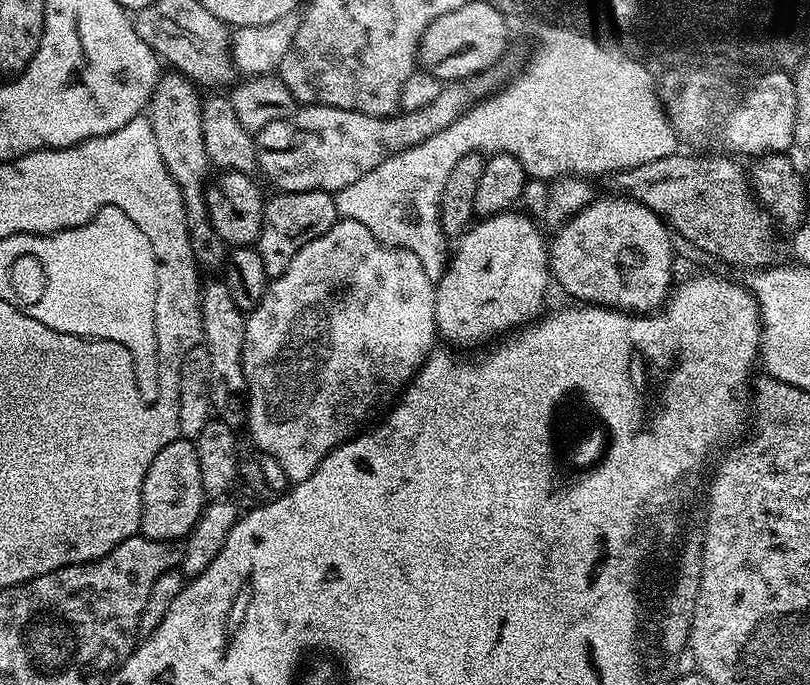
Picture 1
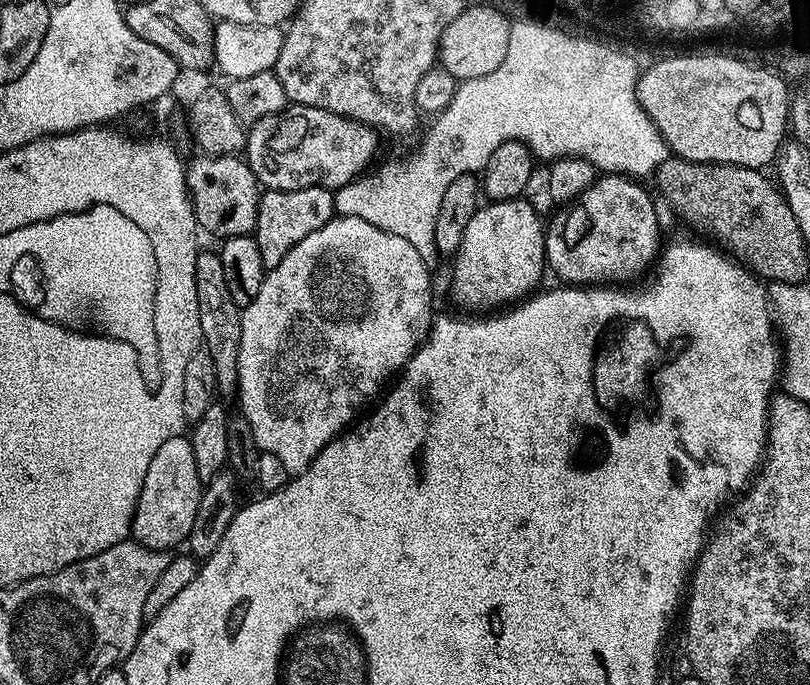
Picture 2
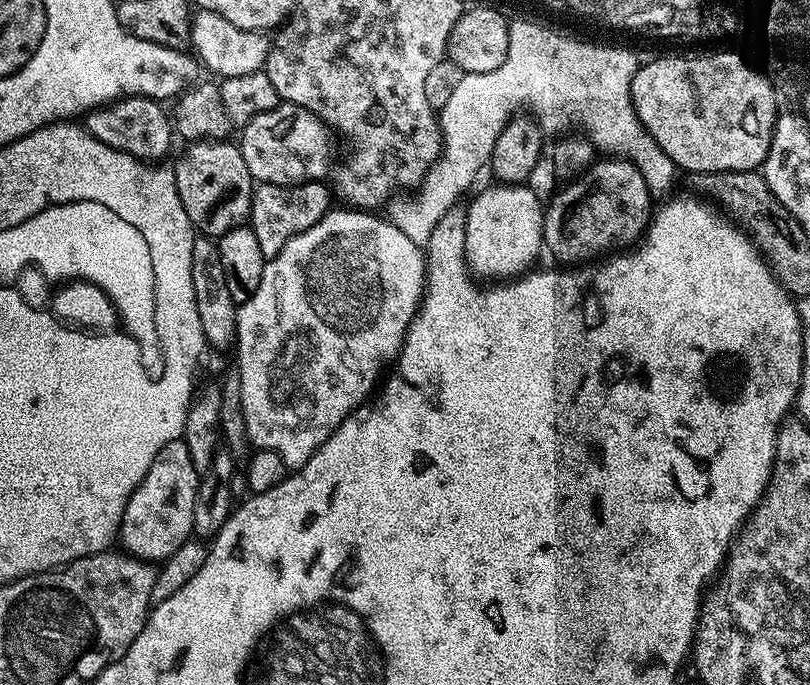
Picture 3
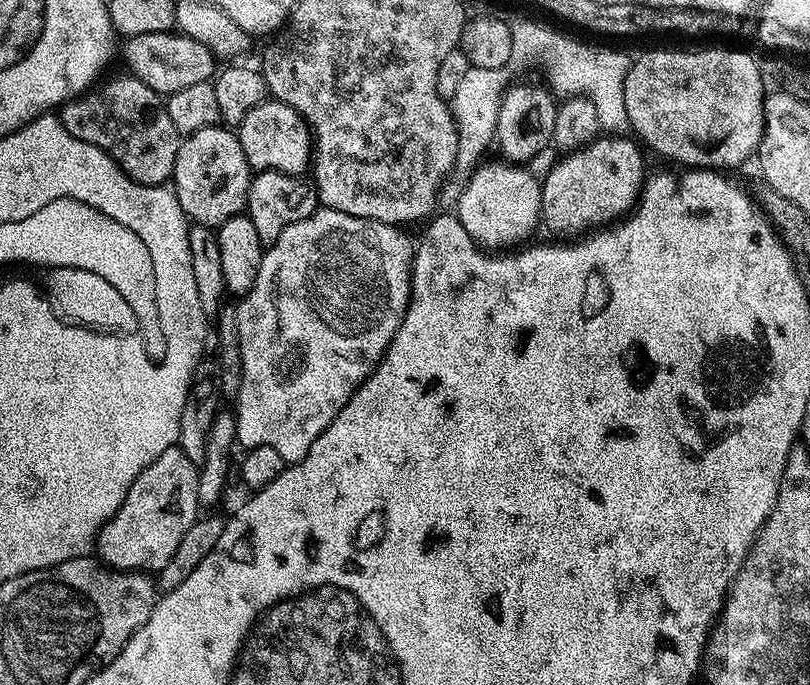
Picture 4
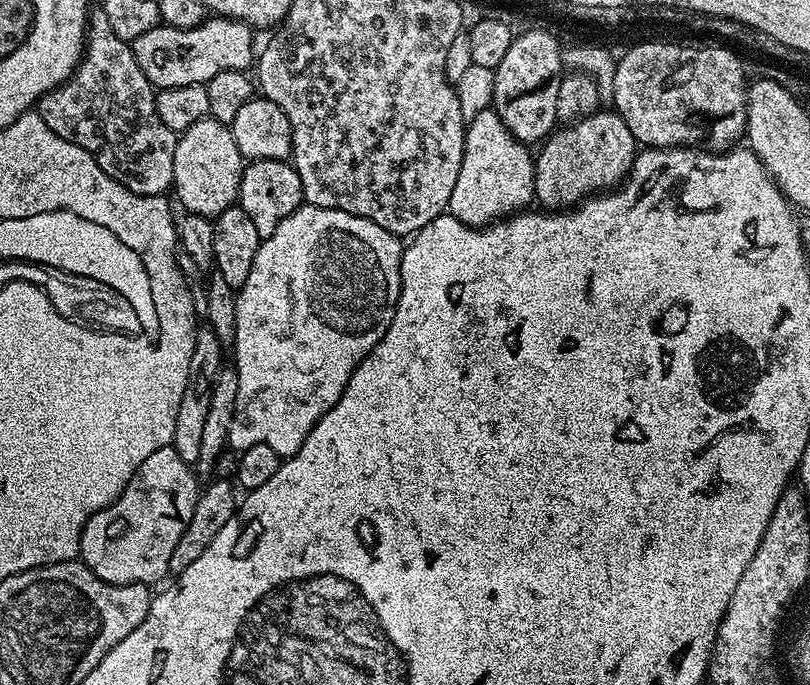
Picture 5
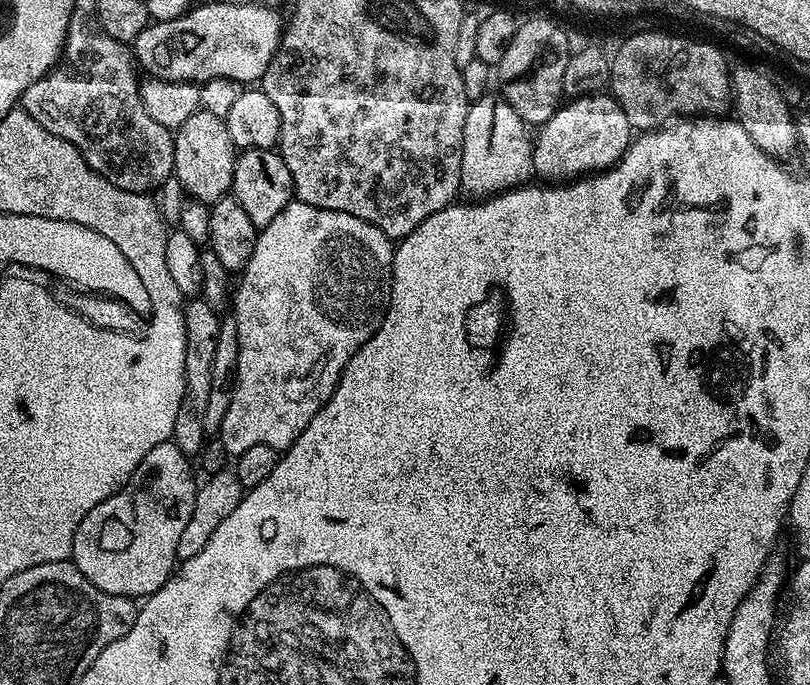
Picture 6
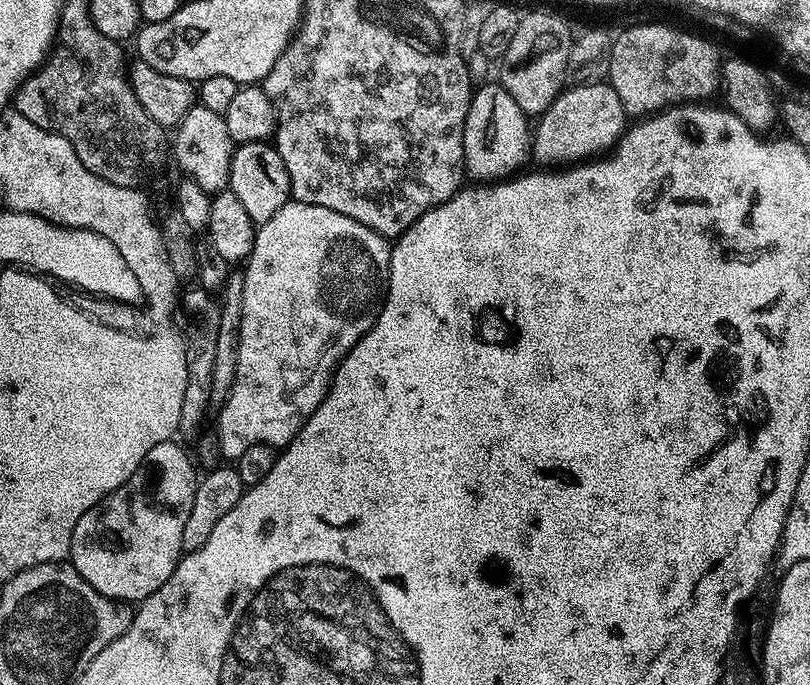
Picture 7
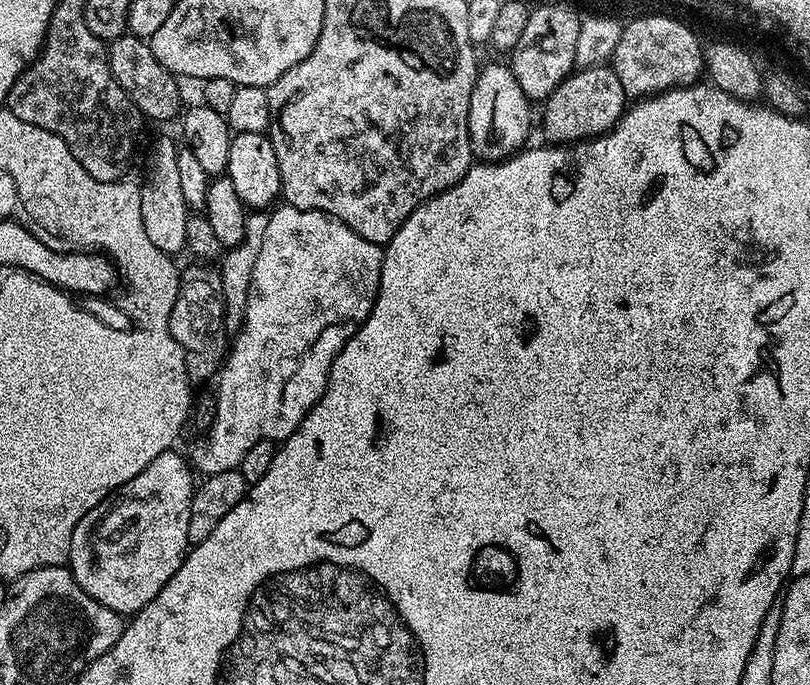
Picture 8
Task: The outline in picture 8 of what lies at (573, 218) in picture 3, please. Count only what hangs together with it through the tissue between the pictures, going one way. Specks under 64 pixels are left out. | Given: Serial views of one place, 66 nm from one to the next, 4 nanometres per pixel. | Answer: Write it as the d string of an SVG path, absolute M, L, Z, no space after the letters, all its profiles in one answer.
M611 66L598 68L581 68L573 71L571 76L559 84L543 101L545 141L556 146L579 144L581 140L593 140L611 132L626 111L626 97L622 90L622 82L618 82L618 74Z

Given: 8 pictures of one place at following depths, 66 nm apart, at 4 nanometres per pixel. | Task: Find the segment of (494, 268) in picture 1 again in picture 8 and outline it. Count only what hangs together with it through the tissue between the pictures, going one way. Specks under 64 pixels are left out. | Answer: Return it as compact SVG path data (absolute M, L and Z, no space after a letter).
M507 63L488 64L485 68L483 65L470 94L468 111L468 133L473 157L480 162L495 162L515 156L529 143L528 131L533 131L534 128L530 118L531 109L532 104L528 96L522 94L522 86L518 86Z

